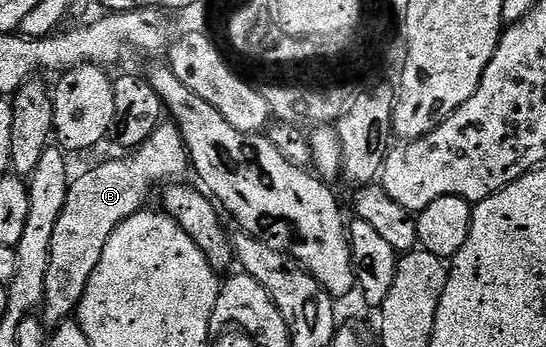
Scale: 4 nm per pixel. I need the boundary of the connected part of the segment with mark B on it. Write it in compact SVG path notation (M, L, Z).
M162 121L157 131L136 150L126 153L125 158L113 158L110 162L101 162L90 168L86 174L72 179L67 192L67 204L63 204L63 212L59 212L59 221L55 223L55 232L51 235L51 264L47 264L47 288L43 303L43 321L46 327L55 328L59 324L70 321L74 317L77 306L83 300L83 292L87 288L87 280L91 280L91 272L95 272L95 264L99 264L99 256L103 256L103 248L107 248L107 240L111 240L111 232L123 224L140 210L146 209L149 193L158 186L176 183L185 173L190 173L189 152L185 149L185 141L172 121Z

